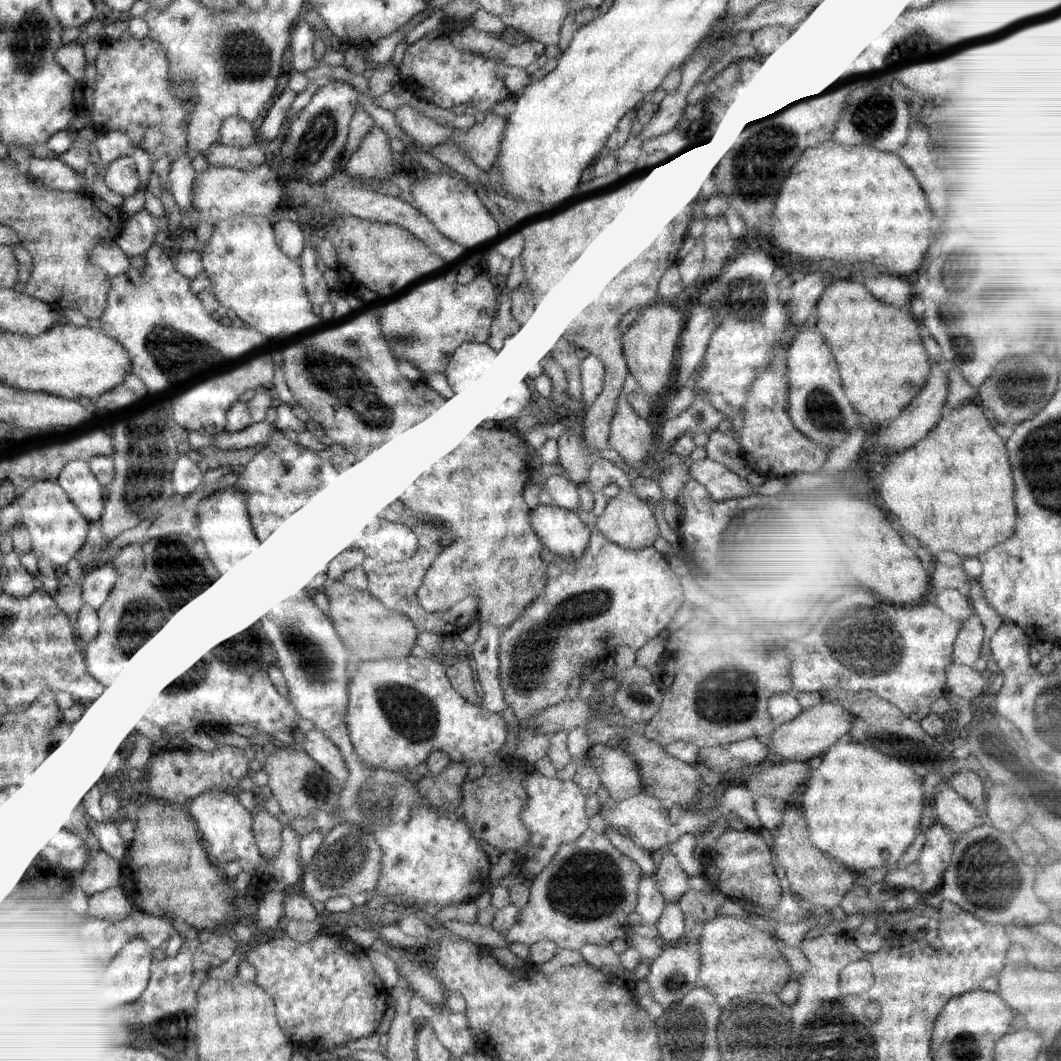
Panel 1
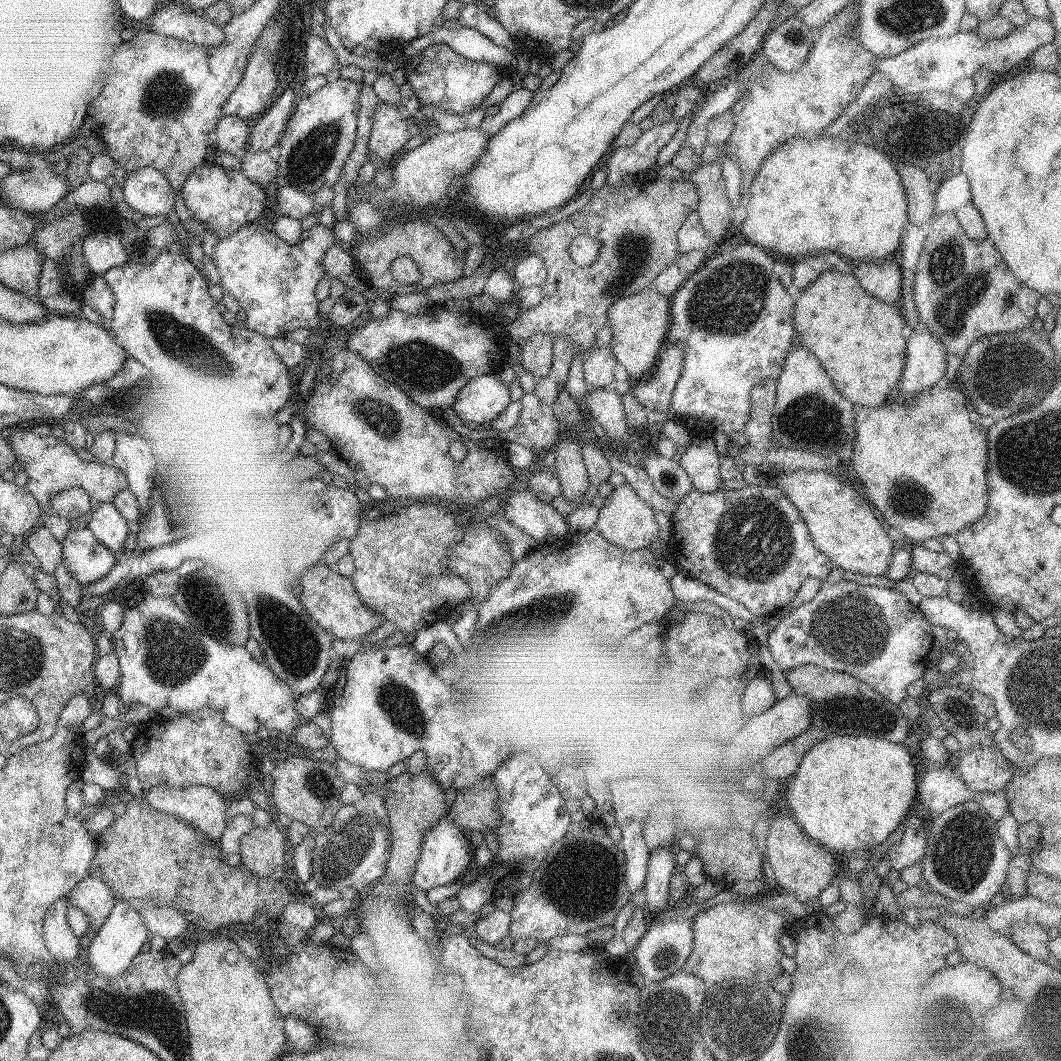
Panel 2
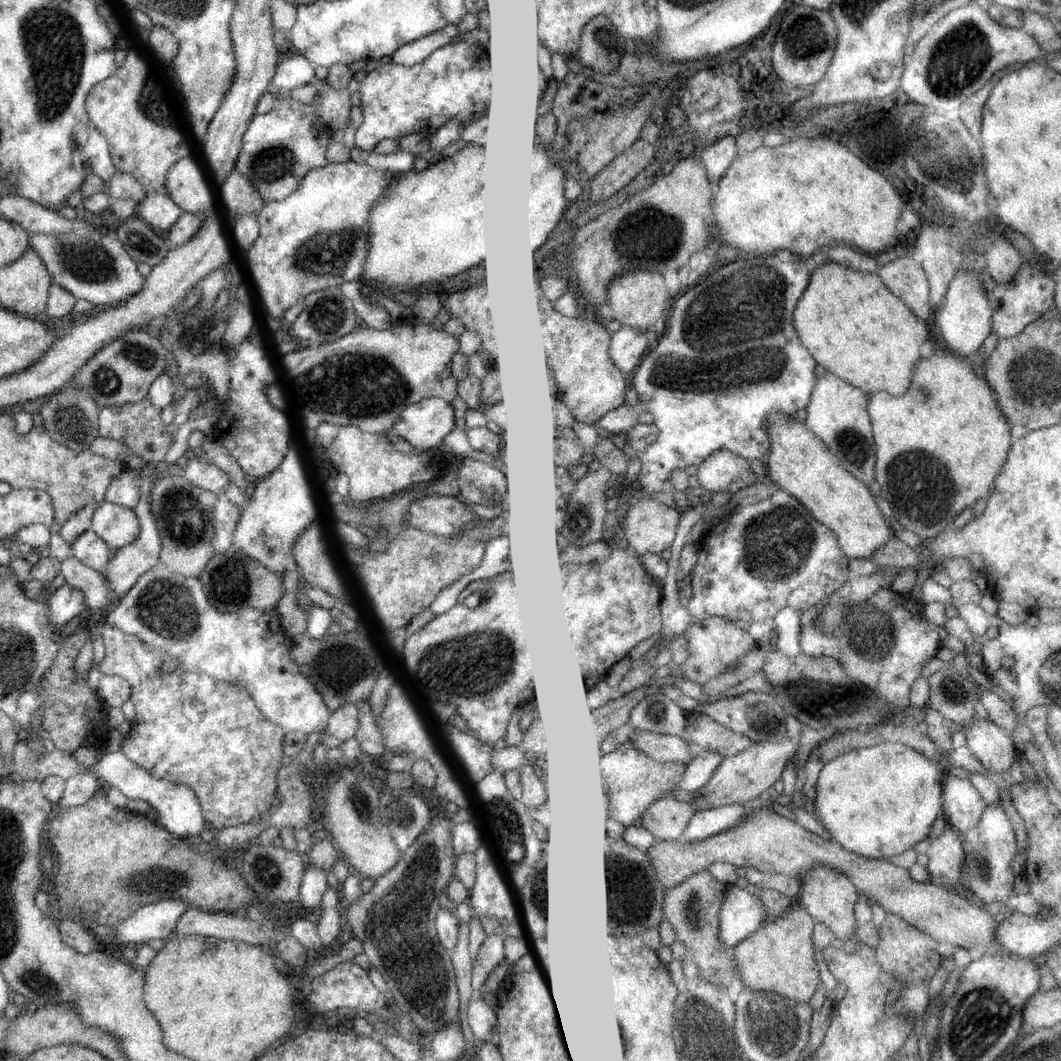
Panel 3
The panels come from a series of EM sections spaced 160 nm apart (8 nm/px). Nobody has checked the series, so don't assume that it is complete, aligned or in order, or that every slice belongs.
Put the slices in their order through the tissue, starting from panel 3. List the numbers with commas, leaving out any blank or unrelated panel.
3, 2, 1

